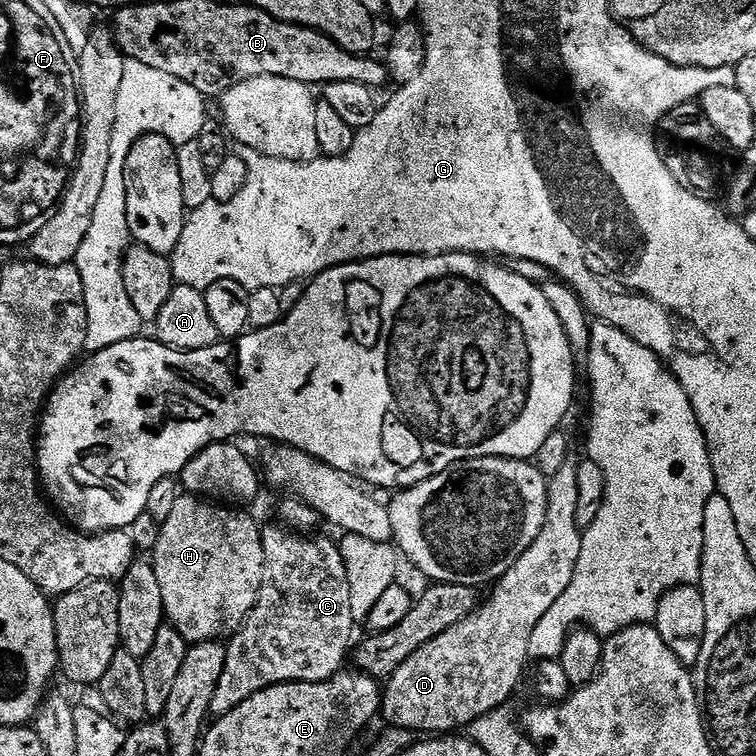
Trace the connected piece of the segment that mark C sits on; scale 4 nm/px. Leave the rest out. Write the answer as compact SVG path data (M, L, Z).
M279 527L263 529L264 573L258 598L244 623L227 641L226 666L222 666L222 678L214 689L209 706L213 717L230 714L230 710L246 702L246 698L273 688L275 684L321 684L341 671L349 659L354 644L354 621L350 614L350 582L346 578L346 564L342 562L339 543L324 536Z

